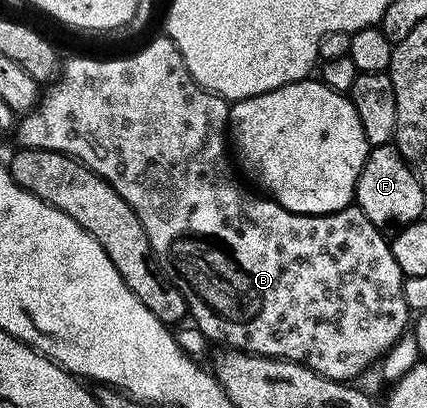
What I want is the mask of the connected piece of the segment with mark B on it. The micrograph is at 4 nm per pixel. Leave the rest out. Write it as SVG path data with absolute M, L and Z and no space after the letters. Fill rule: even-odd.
M161 34L158 40L153 40L146 48L139 49L134 56L121 56L118 60L96 60L93 56L77 56L66 64L64 61L60 65L59 75L46 88L49 89L40 93L33 111L24 113L16 121L16 143L22 148L42 148L74 156L92 172L102 176L125 199L127 206L135 210L139 222L143 222L143 230L147 230L147 238L151 242L157 267L183 294L189 307L188 315L191 320L193 316L198 330L207 339L218 340L221 346L254 352L256 356L293 360L329 380L353 382L360 372L367 371L372 364L374 367L385 355L385 351L410 327L411 309L407 306L407 298L403 298L406 277L402 276L399 270L399 262L395 262L395 254L386 233L380 232L369 221L367 214L363 214L363 210L356 206L338 212L327 212L323 216L305 216L301 212L287 210L272 198L256 196L255 193L241 188L240 182L233 177L233 172L229 169L229 156L225 153L230 101L223 96L216 96L197 83L197 79L187 70L181 51L168 35Z

